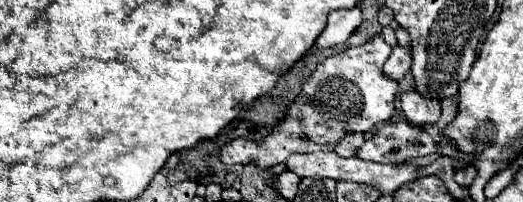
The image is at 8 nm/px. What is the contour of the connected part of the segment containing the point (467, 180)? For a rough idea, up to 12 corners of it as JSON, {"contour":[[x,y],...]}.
{"contour":[[473,164],[455,172],[455,182],[471,186],[477,176]]}

